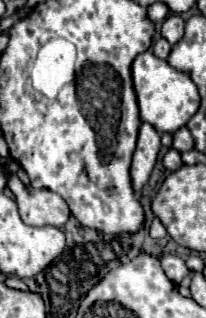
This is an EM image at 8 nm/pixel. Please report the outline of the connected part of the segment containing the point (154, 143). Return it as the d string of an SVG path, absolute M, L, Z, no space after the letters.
M142 122L140 132L138 132L138 144L132 158L132 184L134 184L136 194L140 194L140 188L148 182L150 172L158 158L160 146L162 146L160 134L148 122Z

